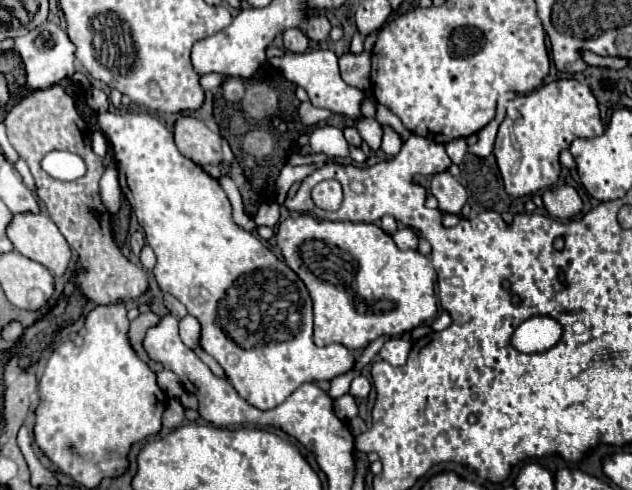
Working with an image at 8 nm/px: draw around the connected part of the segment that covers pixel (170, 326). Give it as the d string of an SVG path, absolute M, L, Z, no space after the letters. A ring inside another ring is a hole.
M166 314L158 326L150 328L146 334L146 340L144 340L144 348L152 360L162 362L166 370L172 370L182 380L182 386L198 398L200 416L208 424L214 424L214 426L234 426L234 424L258 426L258 410L236 394L236 390L232 388L228 378L214 376L214 372L190 348L184 346L184 342L178 336L178 318L174 318L172 314Z

